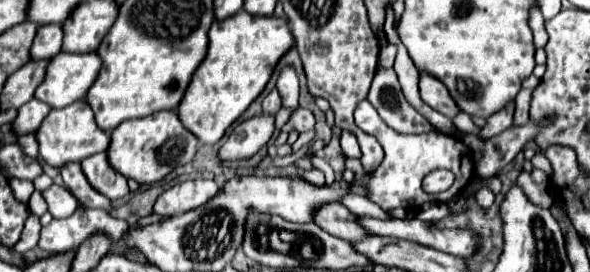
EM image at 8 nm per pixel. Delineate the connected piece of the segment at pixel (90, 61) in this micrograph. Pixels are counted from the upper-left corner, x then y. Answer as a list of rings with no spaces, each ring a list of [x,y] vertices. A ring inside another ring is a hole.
[[[58,53],[48,69],[44,83],[36,89],[36,99],[60,109],[84,99],[100,73],[102,61],[98,53]],[[58,103],[58,105],[54,105]]]

